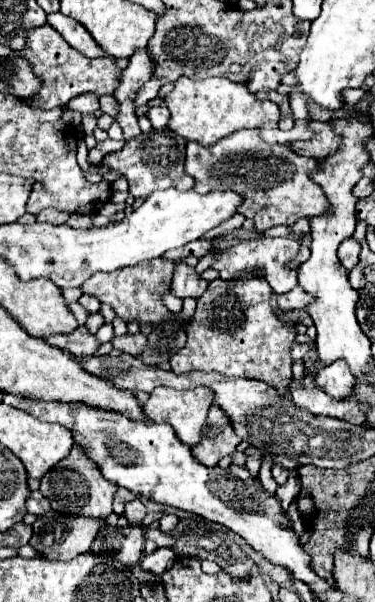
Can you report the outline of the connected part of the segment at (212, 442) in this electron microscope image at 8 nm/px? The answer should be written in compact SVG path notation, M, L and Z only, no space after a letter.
M211 406L205 428L207 432L203 440L195 448L191 448L191 454L205 466L217 466L221 458L235 452L235 446L241 442L241 438L233 432L231 422L217 406Z

